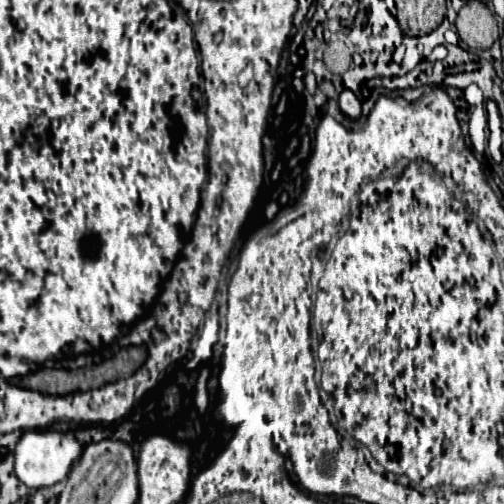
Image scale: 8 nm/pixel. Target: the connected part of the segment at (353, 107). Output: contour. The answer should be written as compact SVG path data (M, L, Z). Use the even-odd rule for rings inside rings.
M343 91L343 93L339 95L339 107L341 107L341 111L343 111L345 115L349 115L351 119L357 119L357 117L361 115L361 103L359 103L359 99L357 99L351 91Z

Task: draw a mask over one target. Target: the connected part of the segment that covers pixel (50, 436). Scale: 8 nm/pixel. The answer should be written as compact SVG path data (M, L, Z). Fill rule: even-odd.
M27 431L15 449L15 475L31 489L51 487L67 479L67 471L81 457L81 451L81 445L71 433L61 435L57 431Z

